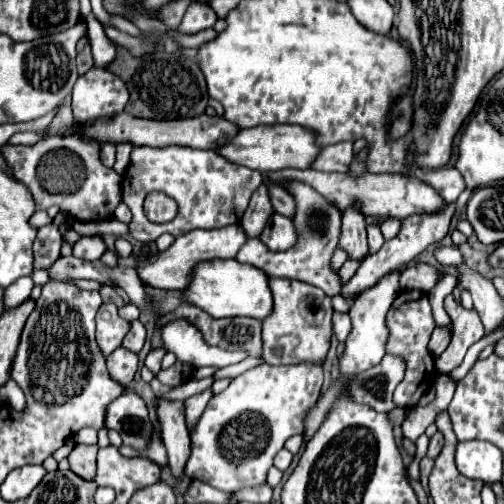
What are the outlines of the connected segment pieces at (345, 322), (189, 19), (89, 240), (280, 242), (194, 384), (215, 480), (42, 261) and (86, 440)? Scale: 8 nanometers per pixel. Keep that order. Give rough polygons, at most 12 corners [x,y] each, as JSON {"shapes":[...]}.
{"shapes":[[[334,313],[334,335],[344,343],[350,329],[350,317]],[[192,1],[178,31],[194,35],[218,19],[206,3]],[[80,237],[74,243],[74,257],[100,259],[106,243],[94,237]],[[270,217],[260,239],[272,251],[286,251],[298,243],[288,217]],[[213,376],[192,379],[163,394],[161,398],[184,402],[210,388]],[[258,365],[192,427],[186,471],[260,485],[304,431],[322,365]],[[58,223],[38,229],[34,241],[34,269],[48,269],[60,257],[62,235]],[[83,428],[74,435],[76,443],[97,444],[97,430]]]}

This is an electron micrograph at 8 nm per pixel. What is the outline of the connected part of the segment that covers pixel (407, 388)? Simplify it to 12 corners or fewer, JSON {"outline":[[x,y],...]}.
{"outline":[[402,291],[388,311],[386,353],[404,357],[394,403],[408,409],[434,381],[426,293]]}

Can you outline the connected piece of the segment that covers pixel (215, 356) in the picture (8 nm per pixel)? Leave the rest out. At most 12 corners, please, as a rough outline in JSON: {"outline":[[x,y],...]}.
{"outline":[[188,321],[162,327],[162,339],[178,361],[190,365],[232,365],[246,351],[204,343]]}

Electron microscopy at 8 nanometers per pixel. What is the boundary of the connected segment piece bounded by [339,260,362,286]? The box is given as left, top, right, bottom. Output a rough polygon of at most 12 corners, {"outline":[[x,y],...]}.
{"outline":[[347,260],[339,270],[344,286],[362,261]]}

